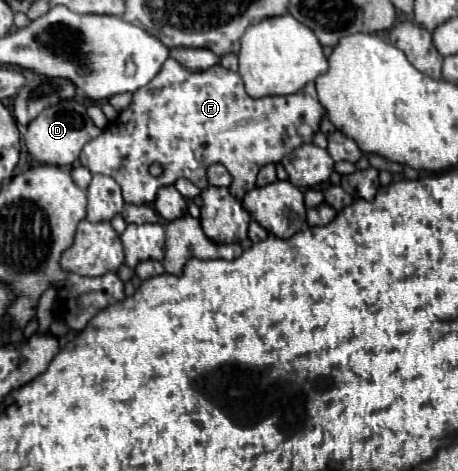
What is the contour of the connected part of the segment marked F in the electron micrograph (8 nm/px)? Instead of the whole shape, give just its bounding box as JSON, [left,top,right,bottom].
[79,57,325,205]

